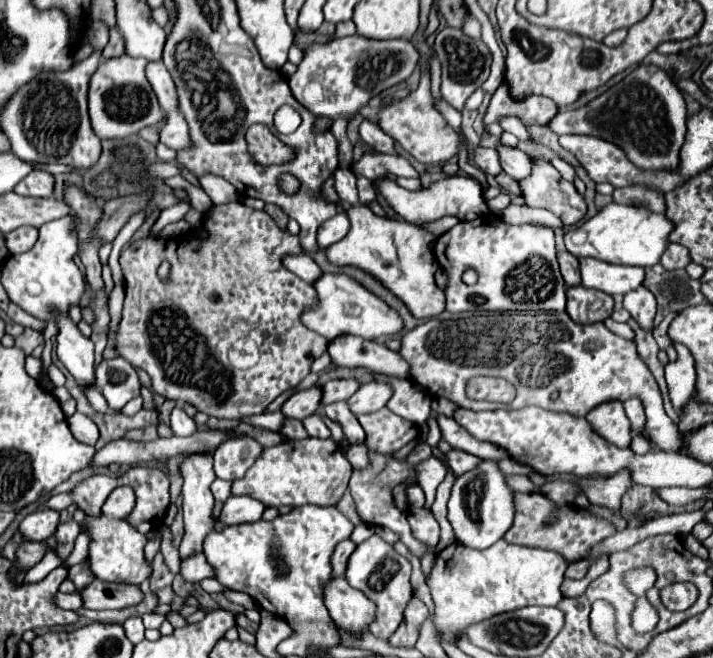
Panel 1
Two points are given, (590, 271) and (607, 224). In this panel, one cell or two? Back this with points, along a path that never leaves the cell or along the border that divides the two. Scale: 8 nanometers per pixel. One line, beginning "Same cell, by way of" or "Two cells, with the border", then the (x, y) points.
Two cells, with the border (579, 259), (580, 257), (591, 257), (597, 258), (597, 260), (610, 262), (611, 264), (638, 266), (644, 269)

